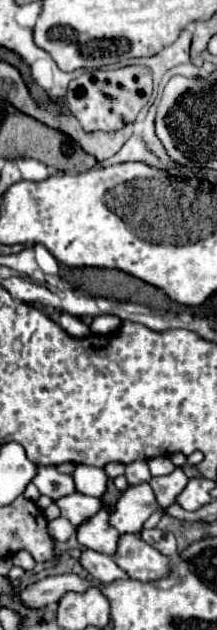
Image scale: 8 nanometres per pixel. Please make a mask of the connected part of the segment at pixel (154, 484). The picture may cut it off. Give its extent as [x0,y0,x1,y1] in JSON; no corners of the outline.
[149,468,187,508]

